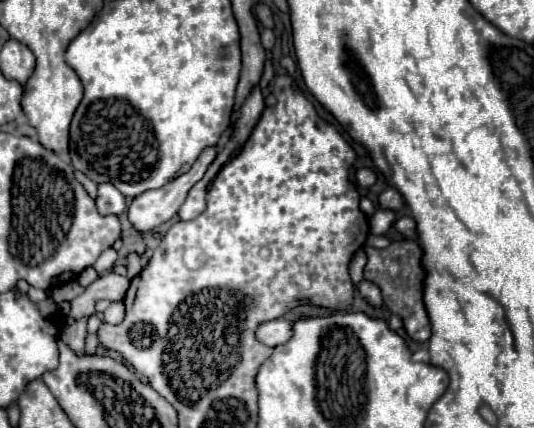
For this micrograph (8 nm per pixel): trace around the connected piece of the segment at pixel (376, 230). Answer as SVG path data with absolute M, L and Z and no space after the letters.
M378 209L370 217L370 231L372 234L383 235L388 232L396 219L396 212Z

